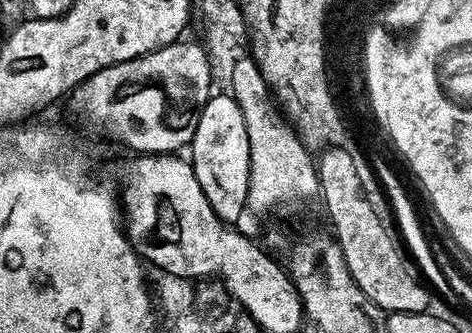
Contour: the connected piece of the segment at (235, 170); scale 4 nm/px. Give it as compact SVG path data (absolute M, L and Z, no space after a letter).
M211 94L209 101L202 106L194 140L188 148L188 162L193 165L196 181L200 181L200 189L204 189L204 197L208 197L208 205L212 205L216 217L220 217L223 223L237 224L237 219L248 211L250 150L248 129L244 129L244 113L240 113L240 105L233 95Z

